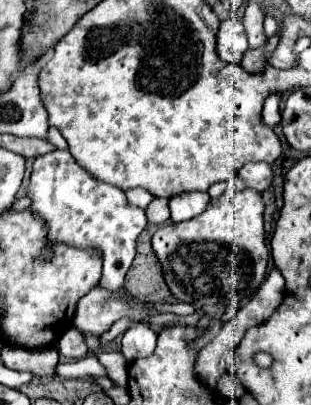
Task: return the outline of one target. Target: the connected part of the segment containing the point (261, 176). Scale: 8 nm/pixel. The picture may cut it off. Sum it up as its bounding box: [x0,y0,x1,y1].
[232,163,272,191]

